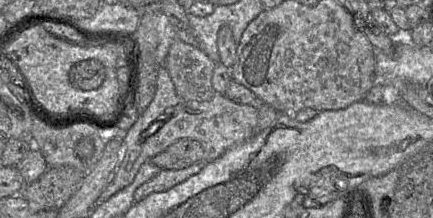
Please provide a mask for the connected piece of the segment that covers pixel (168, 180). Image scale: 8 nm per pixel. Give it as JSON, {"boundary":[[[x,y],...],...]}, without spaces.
{"boundary":[[[203,160],[189,165],[187,168],[180,170],[161,170],[159,174],[151,180],[140,185],[134,192],[134,201],[139,202],[152,193],[164,192],[177,184],[182,183],[189,177],[199,173],[205,166]]]}

